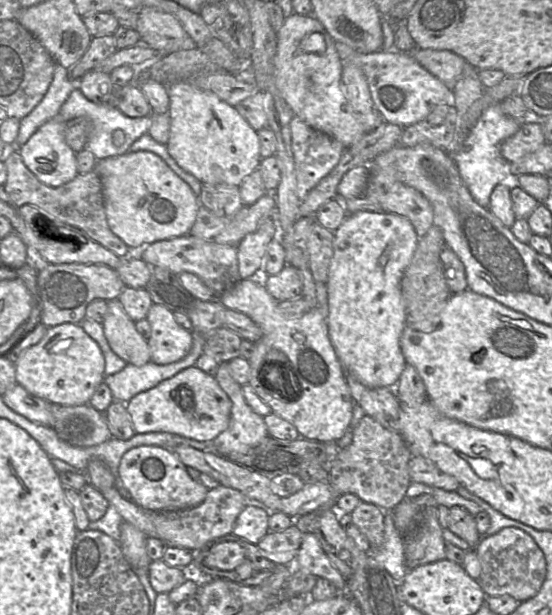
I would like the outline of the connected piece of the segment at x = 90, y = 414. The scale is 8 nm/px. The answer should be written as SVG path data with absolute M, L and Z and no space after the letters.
M53 404L54 430L58 437L75 447L100 445L113 438L105 414L90 404L65 406Z

